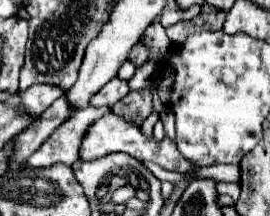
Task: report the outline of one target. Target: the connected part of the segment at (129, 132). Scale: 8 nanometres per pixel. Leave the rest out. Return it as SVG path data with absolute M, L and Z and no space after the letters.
M110 114L106 118L100 118L98 122L94 122L94 126L90 126L90 130L86 132L86 138L82 142L82 160L96 160L96 158L102 158L106 154L112 154L112 152L126 152L138 160L146 160L146 162L154 162L158 166L162 166L164 170L174 170L174 172L192 172L192 170L198 170L198 166L190 160L186 160L178 148L176 148L176 142L170 140L168 136L164 136L164 140L156 140L154 136L148 138L142 134L142 128L136 120L132 118L126 118L122 114Z

